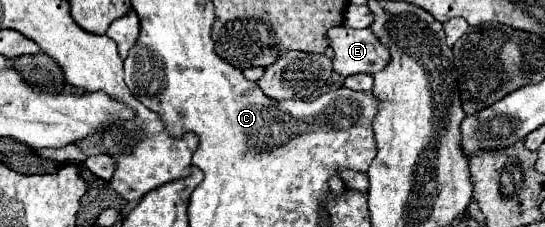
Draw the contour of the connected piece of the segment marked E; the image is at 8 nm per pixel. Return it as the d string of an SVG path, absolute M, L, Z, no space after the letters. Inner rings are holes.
M335 26L327 30L327 40L335 52L333 70L341 76L359 72L375 74L389 62L387 50L369 28L349 30L345 26Z

